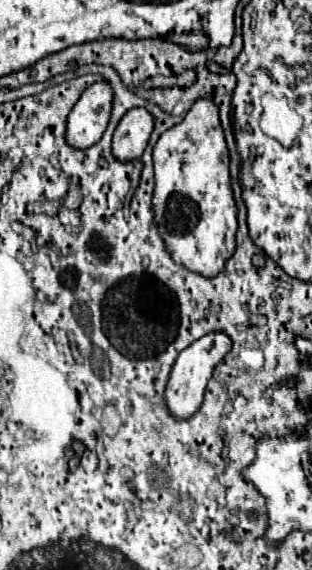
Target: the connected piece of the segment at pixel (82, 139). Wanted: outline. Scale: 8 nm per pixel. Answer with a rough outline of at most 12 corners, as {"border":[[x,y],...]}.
{"border":[[86,88],[68,114],[66,144],[96,144],[108,126],[112,90]]}

